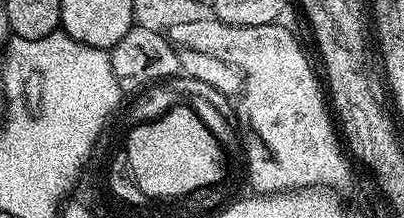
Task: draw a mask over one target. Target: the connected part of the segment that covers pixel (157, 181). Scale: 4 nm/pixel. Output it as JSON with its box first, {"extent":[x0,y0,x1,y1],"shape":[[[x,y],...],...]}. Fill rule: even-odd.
{"extent":[123,104,225,198],"shape":[[[185,104],[166,107],[153,120],[142,120],[125,136],[123,151],[140,190],[149,198],[185,196],[200,188],[209,188],[221,180],[225,172],[225,156],[221,144],[203,126],[203,115]]]}

